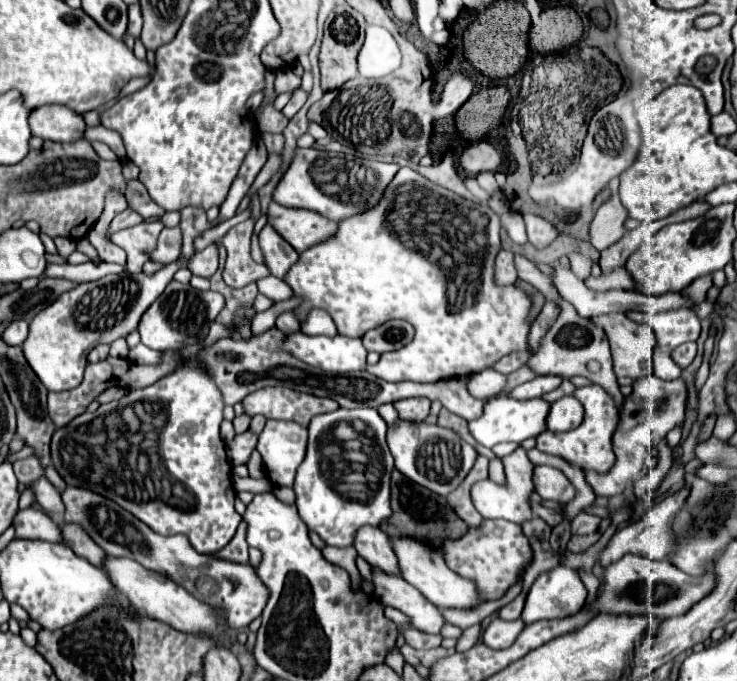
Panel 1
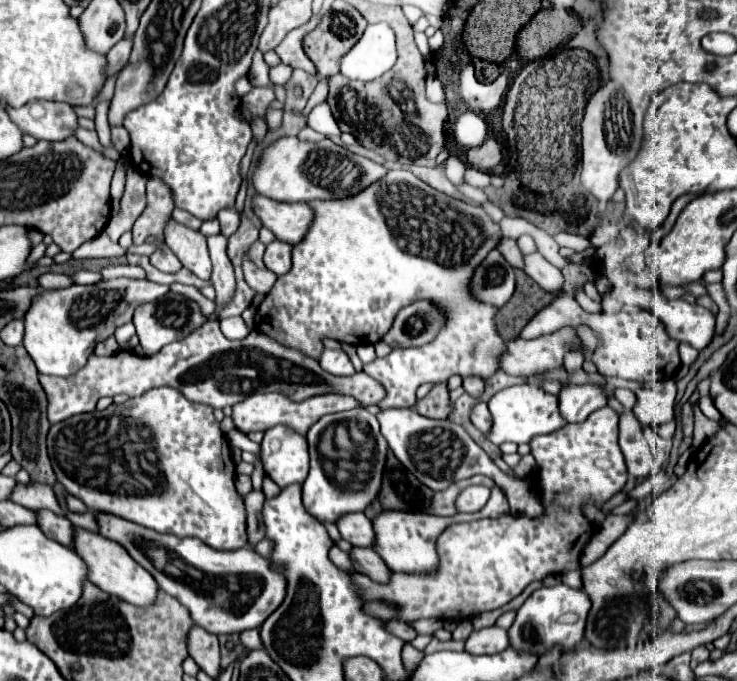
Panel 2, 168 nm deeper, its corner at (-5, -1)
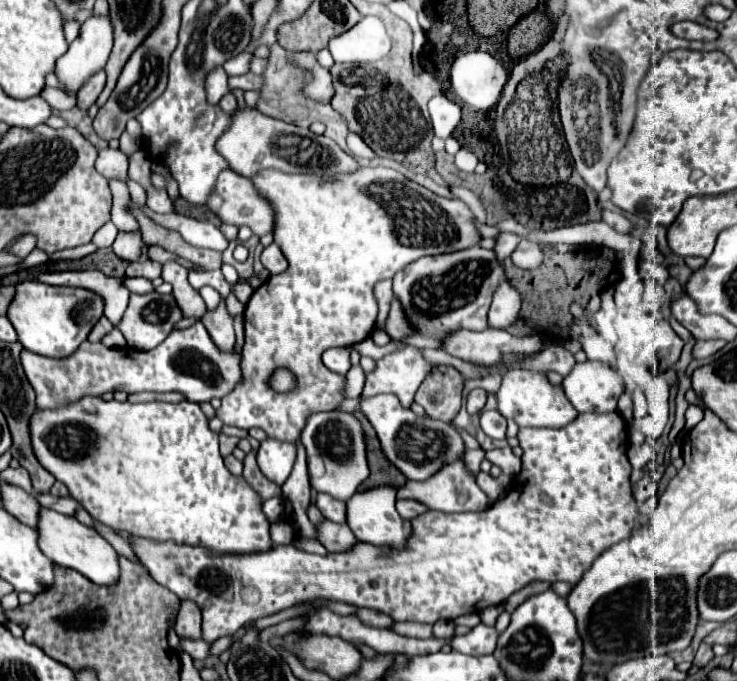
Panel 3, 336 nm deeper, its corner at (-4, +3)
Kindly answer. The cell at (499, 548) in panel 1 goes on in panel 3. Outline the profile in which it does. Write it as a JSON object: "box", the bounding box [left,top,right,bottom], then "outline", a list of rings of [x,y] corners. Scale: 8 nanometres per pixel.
{"box":[132,412,646,642],"outline":[[[608,412],[608,414],[580,414],[574,422],[570,422],[564,428],[520,428],[518,432],[518,440],[520,440],[520,448],[524,450],[522,454],[522,472],[518,474],[518,484],[516,484],[516,492],[508,492],[504,498],[500,498],[498,502],[494,502],[490,508],[482,510],[482,512],[464,512],[464,514],[446,514],[446,512],[438,512],[438,510],[426,510],[426,514],[420,514],[418,518],[410,520],[414,534],[410,534],[410,548],[406,546],[406,550],[382,550],[382,546],[370,546],[368,542],[356,542],[350,550],[346,550],[344,554],[334,554],[328,552],[326,556],[316,556],[316,554],[308,554],[302,552],[294,546],[274,546],[268,552],[262,554],[244,554],[244,556],[220,556],[220,558],[210,558],[208,552],[204,548],[192,548],[192,546],[178,546],[174,542],[154,542],[154,540],[146,540],[146,538],[132,538],[132,548],[138,554],[140,562],[150,570],[150,576],[164,588],[168,588],[170,592],[174,592],[178,598],[182,600],[194,600],[200,610],[202,610],[202,640],[206,642],[214,642],[220,636],[232,636],[236,630],[240,630],[248,620],[258,620],[270,614],[276,614],[284,608],[296,606],[296,604],[304,604],[308,600],[334,600],[334,602],[344,602],[344,604],[352,604],[352,606],[364,606],[364,608],[372,608],[378,612],[388,614],[392,620],[396,622],[426,622],[426,624],[434,624],[438,620],[454,620],[462,614],[472,614],[472,612],[480,612],[488,606],[498,606],[502,604],[510,594],[518,592],[520,588],[528,586],[530,582],[536,580],[544,580],[544,582],[570,582],[576,584],[582,574],[592,566],[592,562],[612,544],[628,538],[636,528],[646,526],[646,516],[640,514],[636,500],[632,498],[632,490],[630,490],[630,462],[627,457],[628,440],[626,436],[626,422],[622,420],[622,416],[618,412]]]}

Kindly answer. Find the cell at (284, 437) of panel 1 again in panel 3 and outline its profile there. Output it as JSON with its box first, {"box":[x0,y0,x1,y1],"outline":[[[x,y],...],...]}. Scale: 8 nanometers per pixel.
{"box":[258,438,296,486],"outline":[[[266,438],[260,442],[258,448],[258,466],[262,474],[282,486],[294,466],[296,460],[296,446],[292,442],[278,442],[272,438]]]}

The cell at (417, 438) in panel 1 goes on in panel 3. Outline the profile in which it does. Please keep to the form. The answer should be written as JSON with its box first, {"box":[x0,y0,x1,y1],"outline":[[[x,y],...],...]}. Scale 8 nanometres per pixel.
{"box":[360,394,464,480],"outline":[[[394,394],[362,396],[360,410],[374,426],[382,444],[382,452],[386,452],[386,458],[390,458],[390,462],[398,466],[398,470],[402,470],[402,474],[406,474],[406,478],[410,480],[430,478],[444,464],[456,460],[464,452],[462,438],[450,424],[432,418],[418,418],[412,410],[402,408]]]}

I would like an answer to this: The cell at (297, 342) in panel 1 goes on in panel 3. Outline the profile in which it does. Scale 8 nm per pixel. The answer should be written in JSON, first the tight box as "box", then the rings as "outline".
{"box":[322,348,350,374],"outline":[[[328,348],[322,354],[322,362],[328,370],[336,374],[346,374],[350,370],[350,350],[348,348]]]}

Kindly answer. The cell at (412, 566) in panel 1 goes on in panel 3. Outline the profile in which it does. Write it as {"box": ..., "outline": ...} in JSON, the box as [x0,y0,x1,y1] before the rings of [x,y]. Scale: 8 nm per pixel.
{"box":[346,486,410,548],"outline":[[[378,486],[378,490],[364,490],[356,492],[354,498],[346,500],[346,524],[354,532],[354,536],[362,542],[370,542],[376,546],[392,546],[402,548],[406,538],[410,536],[410,522],[398,516],[396,508],[396,490],[390,490],[390,486]]]}

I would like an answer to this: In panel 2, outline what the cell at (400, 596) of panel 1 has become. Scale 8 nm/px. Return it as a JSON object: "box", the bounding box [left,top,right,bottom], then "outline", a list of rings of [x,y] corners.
{"box":[351,548,391,584],"outline":[[[355,548],[351,554],[353,566],[357,568],[357,572],[369,576],[371,580],[379,582],[379,584],[387,584],[391,580],[391,570],[387,568],[387,564],[383,562],[383,558],[379,558],[379,554],[371,548]]]}

